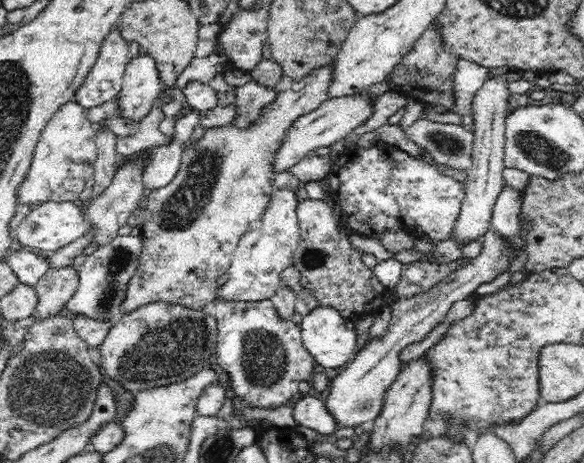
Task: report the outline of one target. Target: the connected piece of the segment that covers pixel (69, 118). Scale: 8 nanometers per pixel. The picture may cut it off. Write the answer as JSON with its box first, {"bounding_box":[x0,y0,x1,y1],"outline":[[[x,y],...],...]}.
{"bounding_box":[16,101,98,207],"outline":[[[72,101],[62,105],[50,118],[38,139],[28,173],[16,190],[19,207],[33,203],[74,202],[89,186],[98,150],[97,133],[92,130],[92,123],[86,114],[85,108]]]}

